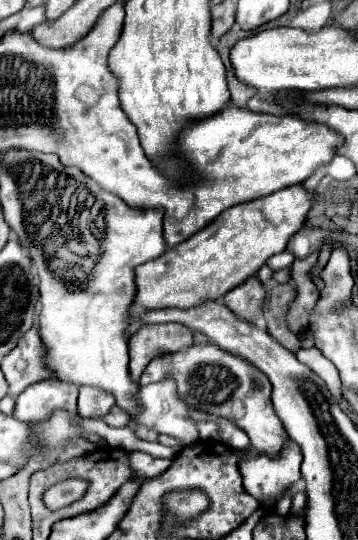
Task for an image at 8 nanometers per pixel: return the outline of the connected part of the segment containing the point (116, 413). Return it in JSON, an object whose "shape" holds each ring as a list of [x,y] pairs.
{"shape":[[[113,406],[111,412],[109,412],[107,416],[103,416],[103,420],[105,420],[109,426],[113,426],[113,428],[121,428],[121,426],[127,426],[131,418],[129,418],[121,408]]]}

